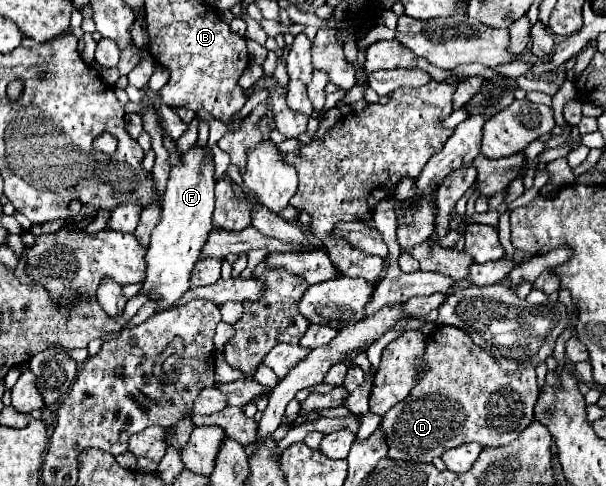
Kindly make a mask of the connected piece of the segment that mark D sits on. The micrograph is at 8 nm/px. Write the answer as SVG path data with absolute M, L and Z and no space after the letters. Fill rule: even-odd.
M456 327L436 329L428 339L424 361L426 361L426 375L412 389L408 399L394 405L382 419L380 427L386 433L390 459L432 463L432 459L440 457L444 451L472 441L480 443L482 447L508 445L534 421L532 411L538 399L538 383L534 369L522 369L518 373L502 371L494 361L494 357L490 357L484 349L478 349L478 345L474 345L470 341L470 335L462 333L462 329Z

